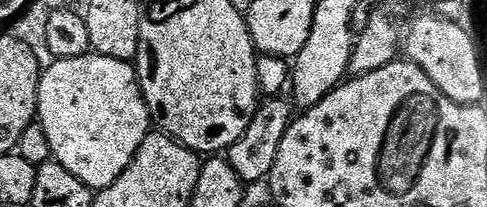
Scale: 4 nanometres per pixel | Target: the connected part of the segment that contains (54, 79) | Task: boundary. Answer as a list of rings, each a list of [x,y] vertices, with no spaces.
[[[88,52],[72,59],[54,59],[51,65],[41,70],[38,79],[37,124],[44,127],[53,160],[59,161],[76,179],[80,179],[92,190],[107,189],[132,163],[140,143],[152,131],[150,112],[138,82],[137,68],[131,62],[105,57]]]

